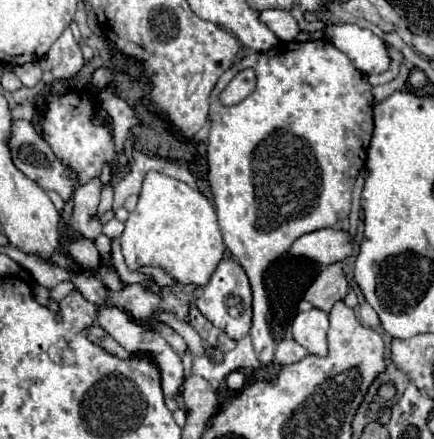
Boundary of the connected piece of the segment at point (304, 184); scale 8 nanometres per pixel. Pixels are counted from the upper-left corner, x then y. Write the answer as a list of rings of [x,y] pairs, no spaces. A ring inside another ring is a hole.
[[[308,40],[308,42],[280,42],[278,46],[274,46],[272,50],[268,52],[254,52],[250,56],[246,56],[244,60],[236,62],[232,68],[228,68],[216,88],[212,90],[210,94],[210,134],[208,134],[208,180],[210,180],[210,186],[212,186],[212,194],[214,194],[214,208],[216,208],[216,214],[218,214],[218,224],[220,224],[220,230],[222,230],[222,236],[224,236],[224,244],[226,248],[232,252],[232,256],[242,264],[244,272],[248,274],[248,280],[250,280],[250,288],[252,288],[252,310],[254,310],[254,316],[252,316],[252,328],[250,328],[250,336],[252,336],[252,344],[254,344],[254,350],[260,358],[262,364],[270,364],[274,360],[274,350],[276,350],[276,340],[272,338],[270,334],[270,328],[268,328],[268,298],[266,298],[266,290],[264,290],[264,270],[268,268],[270,262],[274,262],[278,256],[286,254],[290,250],[290,246],[304,234],[308,232],[314,232],[314,230],[322,230],[322,228],[330,228],[334,226],[338,220],[344,220],[348,218],[350,214],[350,206],[352,206],[352,188],[354,188],[354,182],[356,182],[356,176],[358,172],[362,170],[364,162],[366,162],[366,150],[368,150],[368,144],[370,144],[370,136],[372,136],[372,108],[374,108],[374,98],[372,98],[372,86],[366,78],[366,74],[362,74],[358,68],[354,68],[354,64],[350,62],[350,58],[340,52],[336,46],[332,46],[328,40]],[[246,68],[252,68],[256,72],[256,90],[246,96],[242,102],[234,104],[234,106],[224,106],[220,102],[220,92],[230,84],[230,80],[246,70]]]

